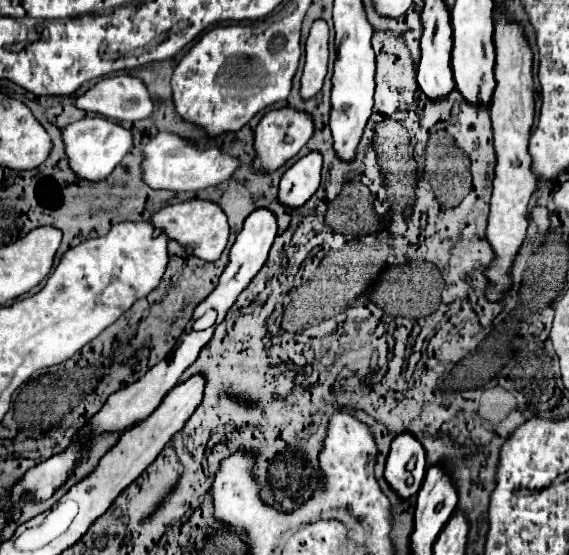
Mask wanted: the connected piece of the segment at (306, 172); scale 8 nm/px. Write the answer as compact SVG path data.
M310 152L300 158L290 170L284 172L278 188L278 202L288 208L300 208L306 204L320 186L320 170L322 156L318 152Z

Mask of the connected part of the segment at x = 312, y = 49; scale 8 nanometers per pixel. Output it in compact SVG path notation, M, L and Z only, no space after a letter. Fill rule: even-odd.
M316 20L306 40L306 64L300 80L302 100L308 100L320 92L326 76L326 64L328 64L328 24L324 20Z

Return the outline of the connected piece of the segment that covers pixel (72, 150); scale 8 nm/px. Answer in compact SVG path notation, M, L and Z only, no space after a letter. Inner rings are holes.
M94 116L94 118L82 118L66 128L62 128L62 142L64 142L64 154L68 158L70 170L80 178L80 180L104 180L110 176L114 166L124 158L124 154L132 148L132 134L122 128L120 124Z

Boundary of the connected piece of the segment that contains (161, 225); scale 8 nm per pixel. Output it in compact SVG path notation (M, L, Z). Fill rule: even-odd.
M186 200L180 204L172 204L166 206L162 210L158 210L156 214L150 216L152 226L156 226L156 234L166 234L166 238L176 240L180 246L184 246L184 250L200 260L206 262L216 262L220 258L220 254L226 248L228 242L228 234L230 234L230 226L226 220L226 214L220 210L218 204L208 202L208 200Z

